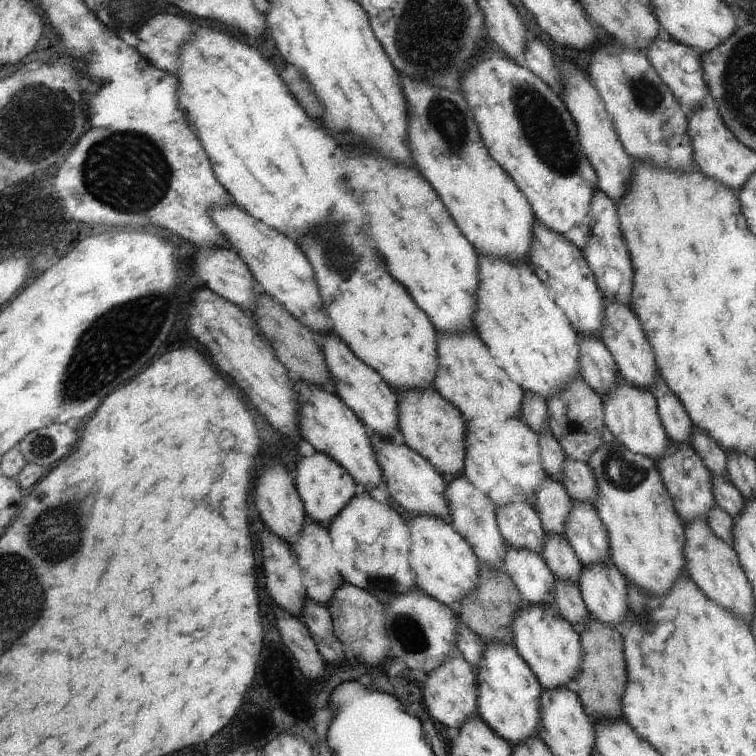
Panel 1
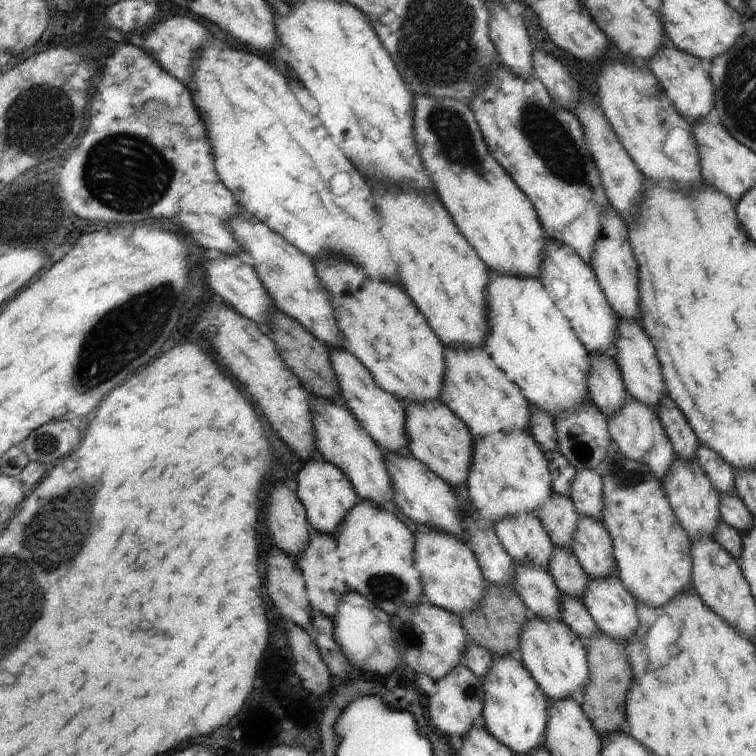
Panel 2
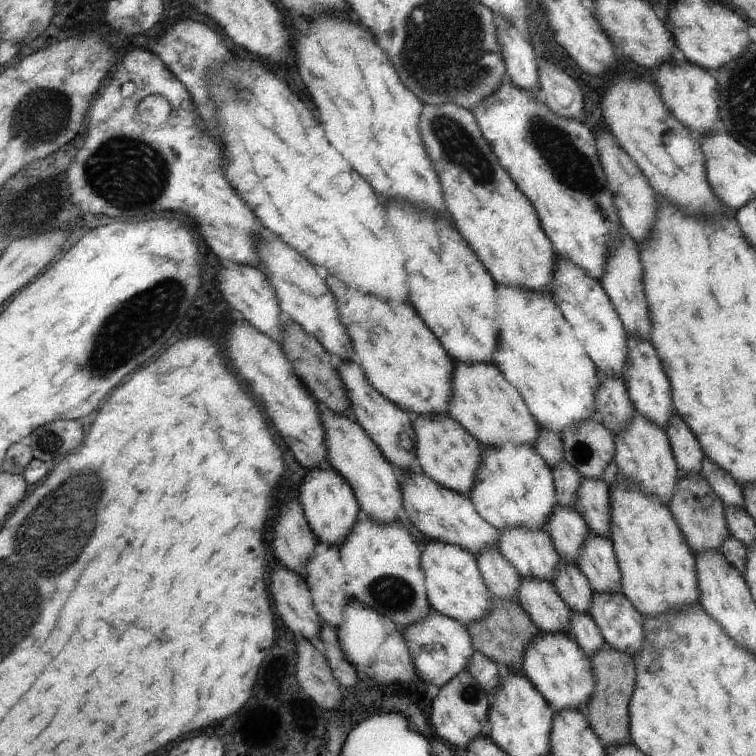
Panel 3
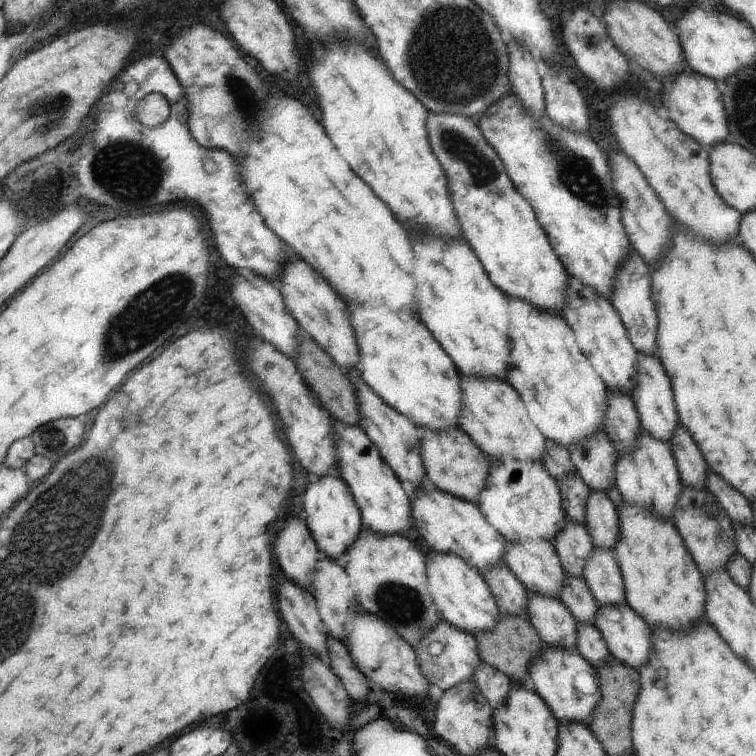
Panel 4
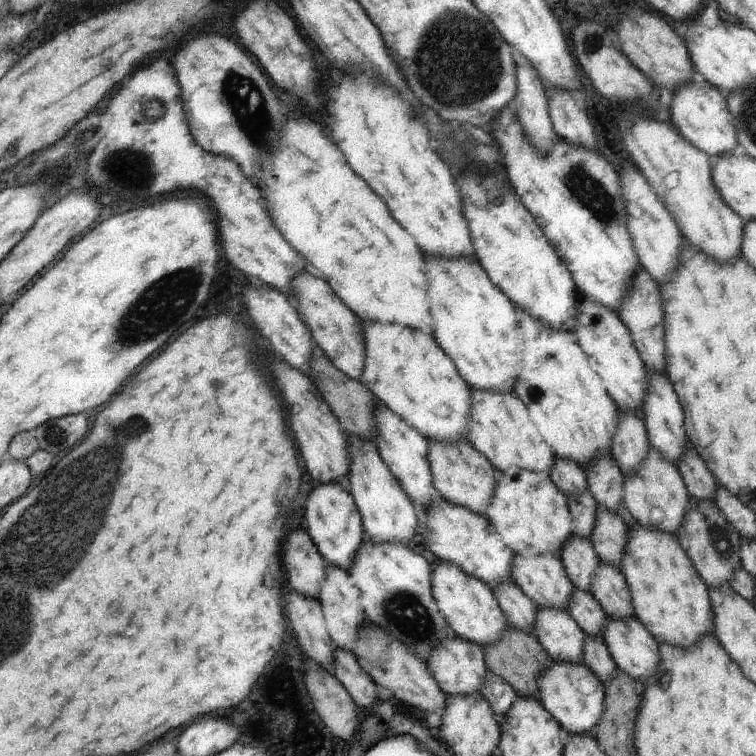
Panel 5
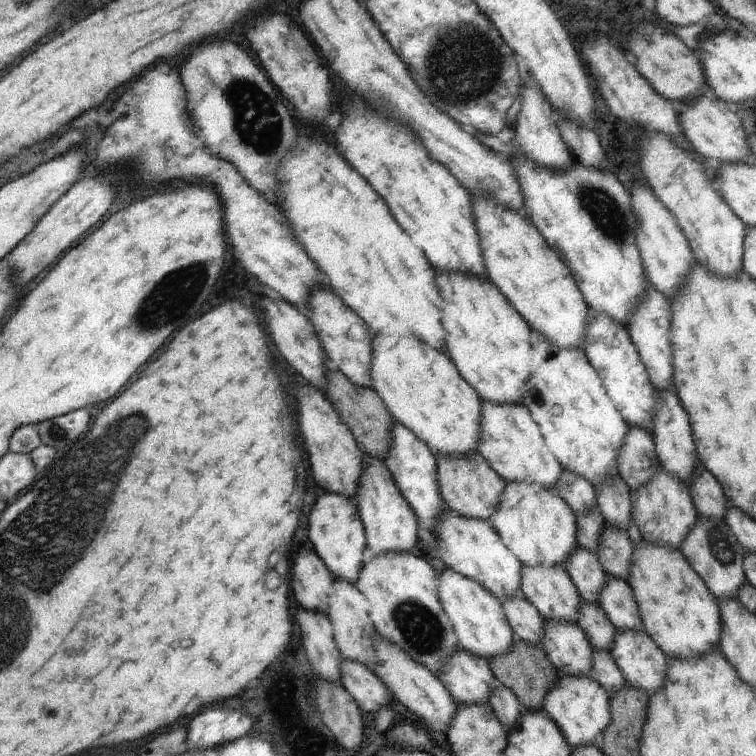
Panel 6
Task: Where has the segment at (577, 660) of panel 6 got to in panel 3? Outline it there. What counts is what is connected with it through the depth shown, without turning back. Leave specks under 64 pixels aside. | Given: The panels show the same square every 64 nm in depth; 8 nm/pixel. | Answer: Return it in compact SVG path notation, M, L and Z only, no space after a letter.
M520 576L520 588L516 600L528 612L530 618L537 623L538 630L554 634L554 632L564 632L570 634L570 638L575 640L574 634L570 632L570 609L569 606L560 598L560 595L554 590L553 582L544 582L536 578L522 578Z

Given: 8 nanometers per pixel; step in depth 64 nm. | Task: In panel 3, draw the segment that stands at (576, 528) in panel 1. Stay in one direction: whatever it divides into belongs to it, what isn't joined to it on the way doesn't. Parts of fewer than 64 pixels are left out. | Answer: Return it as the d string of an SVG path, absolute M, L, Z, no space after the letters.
M588 530L588 538L580 548L577 566L586 576L593 592L616 590L621 592L621 574L617 565L611 538L596 536L596 532Z

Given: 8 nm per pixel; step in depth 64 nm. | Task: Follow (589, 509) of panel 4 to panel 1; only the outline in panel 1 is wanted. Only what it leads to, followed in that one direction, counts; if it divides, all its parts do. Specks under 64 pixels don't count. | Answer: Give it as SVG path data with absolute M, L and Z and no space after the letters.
M564 456L564 468L560 472L562 472L561 483L572 500L588 502L590 506L595 506L598 482L586 462L576 462L576 460Z

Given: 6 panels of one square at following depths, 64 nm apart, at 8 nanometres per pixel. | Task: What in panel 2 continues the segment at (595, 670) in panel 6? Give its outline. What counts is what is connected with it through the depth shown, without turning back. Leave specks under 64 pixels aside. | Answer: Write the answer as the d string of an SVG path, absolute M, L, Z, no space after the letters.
M561 594L560 600L562 600L560 616L563 622L572 628L572 632L576 632L576 636L581 637L583 641L583 638L590 638L590 636L594 636L598 632L598 625L588 614L582 599Z

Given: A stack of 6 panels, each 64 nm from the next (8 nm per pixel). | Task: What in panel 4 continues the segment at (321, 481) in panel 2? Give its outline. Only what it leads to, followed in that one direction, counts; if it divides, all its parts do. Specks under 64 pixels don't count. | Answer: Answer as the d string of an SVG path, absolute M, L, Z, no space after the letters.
M335 475L326 476L322 478L318 486L312 484L306 494L306 512L308 512L310 528L314 530L314 538L320 544L321 550L336 560L340 560L349 553L350 548L356 544L365 528L365 516L361 504L354 496L349 483L342 476L339 478Z

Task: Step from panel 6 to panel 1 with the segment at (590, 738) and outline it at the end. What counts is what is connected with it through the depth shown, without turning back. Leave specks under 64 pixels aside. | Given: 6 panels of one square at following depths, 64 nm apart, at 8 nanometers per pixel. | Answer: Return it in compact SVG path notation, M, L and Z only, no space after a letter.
M526 604L514 618L514 646L533 669L544 688L556 690L569 686L580 672L582 645L575 627L566 622L552 606Z

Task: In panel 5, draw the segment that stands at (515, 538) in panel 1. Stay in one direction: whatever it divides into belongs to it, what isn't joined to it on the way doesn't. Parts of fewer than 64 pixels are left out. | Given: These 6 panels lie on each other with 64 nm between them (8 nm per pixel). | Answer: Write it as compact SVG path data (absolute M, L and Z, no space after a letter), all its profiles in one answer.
M518 554L514 565L513 580L520 587L520 590L538 606L542 606L542 608L554 606L558 610L568 611L568 602L570 602L570 598L573 598L574 585L571 583L559 556L552 556L552 554L536 554L536 556Z

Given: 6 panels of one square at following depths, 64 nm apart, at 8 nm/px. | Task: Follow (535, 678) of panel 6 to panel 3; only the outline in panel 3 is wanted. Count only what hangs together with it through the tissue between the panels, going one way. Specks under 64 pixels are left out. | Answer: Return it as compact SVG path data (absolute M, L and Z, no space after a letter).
M493 598L494 608L486 620L472 622L468 624L470 634L474 638L474 646L480 652L484 652L490 660L507 666L510 670L520 671L522 673L525 650L530 642L538 636L537 623L530 618L528 612L515 600L502 600L502 598Z

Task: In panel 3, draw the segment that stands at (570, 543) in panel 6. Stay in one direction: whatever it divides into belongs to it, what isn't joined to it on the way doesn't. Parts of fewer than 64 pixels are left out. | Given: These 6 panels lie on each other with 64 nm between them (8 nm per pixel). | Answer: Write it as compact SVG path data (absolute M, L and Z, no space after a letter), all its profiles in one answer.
M510 442L504 446L486 446L478 474L477 486L469 496L478 512L502 530L530 528L545 530L550 516L559 504L556 498L556 485L553 472L535 446L520 446Z

